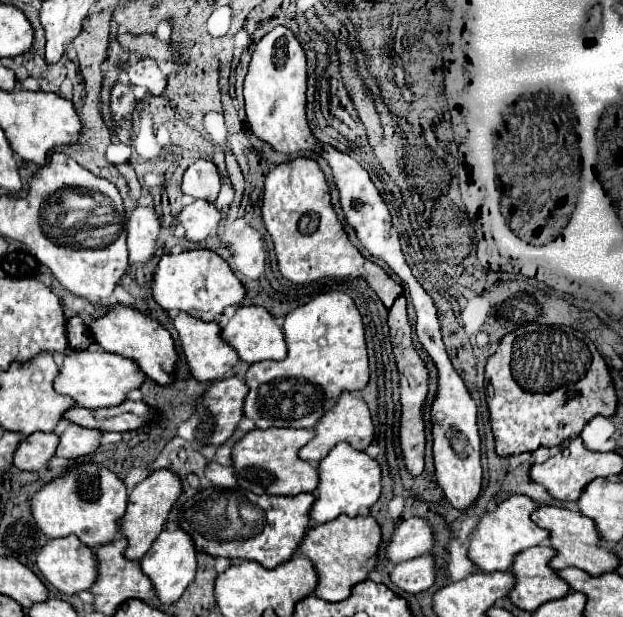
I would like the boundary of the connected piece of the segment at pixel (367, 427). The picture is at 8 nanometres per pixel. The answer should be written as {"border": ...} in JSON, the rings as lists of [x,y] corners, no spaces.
{"border":[[[343,392],[337,398],[337,404],[319,418],[319,422],[315,424],[313,430],[315,430],[313,440],[309,440],[299,450],[299,458],[307,460],[307,462],[319,462],[323,458],[323,454],[329,452],[337,442],[347,442],[355,450],[365,450],[369,446],[369,442],[373,440],[373,422],[371,422],[369,408],[363,402],[363,398],[359,398],[357,394],[351,394],[351,392]]]}

